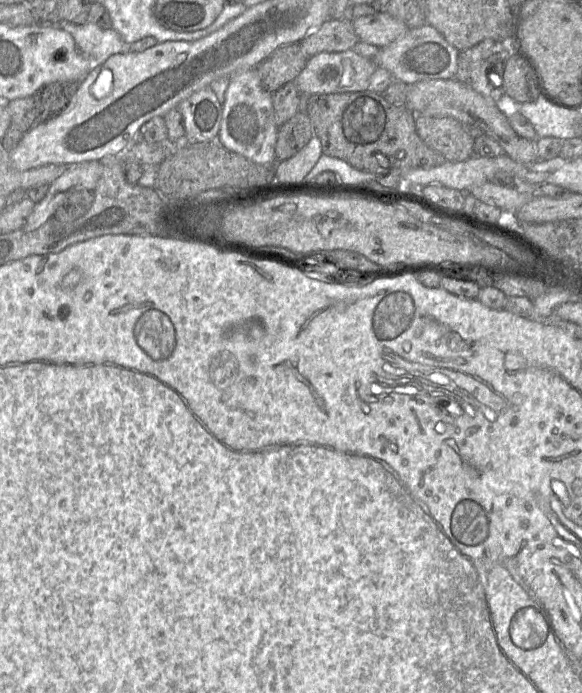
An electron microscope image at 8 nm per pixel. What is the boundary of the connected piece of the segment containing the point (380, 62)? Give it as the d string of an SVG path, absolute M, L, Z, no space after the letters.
M425 23L409 28L404 35L380 48L374 60L378 67L388 70L394 80L413 85L423 80L455 78L459 53L436 28Z

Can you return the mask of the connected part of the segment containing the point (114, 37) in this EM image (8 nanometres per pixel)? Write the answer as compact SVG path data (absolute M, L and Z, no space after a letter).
M62 21L60 28L69 32L82 54L91 62L91 70L103 64L110 56L128 52L128 46L113 29L102 29L95 24L75 24Z

